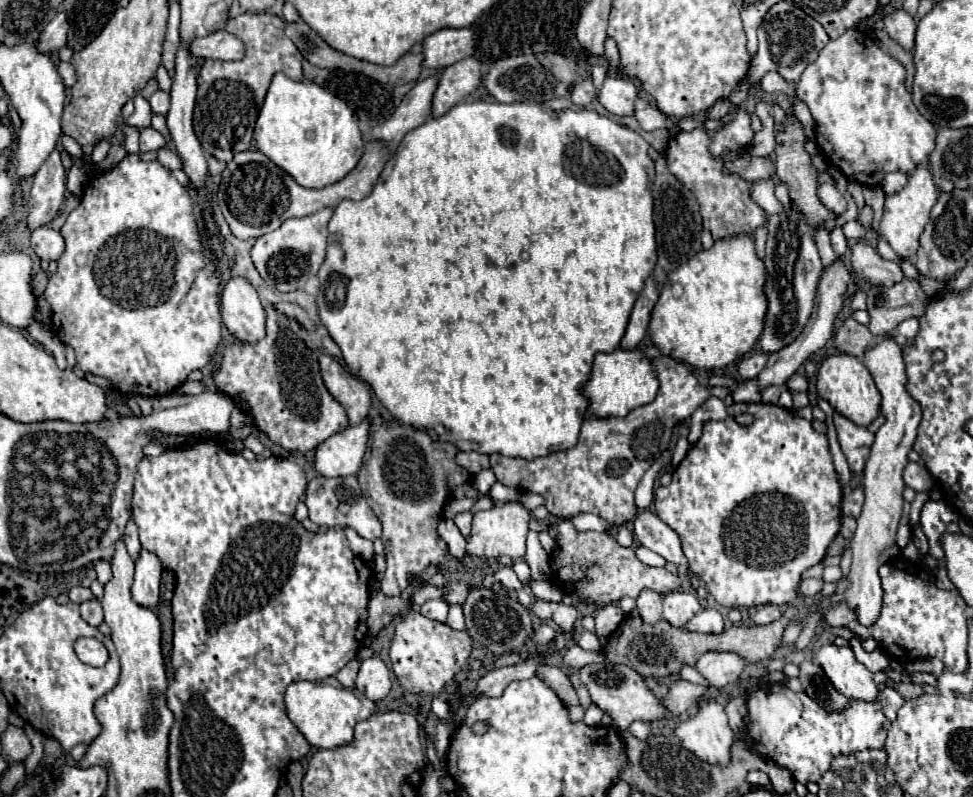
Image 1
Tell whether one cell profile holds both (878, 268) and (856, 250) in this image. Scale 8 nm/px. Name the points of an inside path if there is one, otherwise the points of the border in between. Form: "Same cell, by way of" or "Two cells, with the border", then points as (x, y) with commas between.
Same cell, by way of (869, 258)

